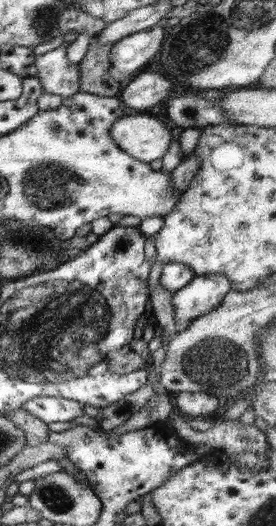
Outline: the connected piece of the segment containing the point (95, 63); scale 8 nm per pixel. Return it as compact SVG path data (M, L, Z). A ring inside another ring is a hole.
M99 35L91 37L88 52L79 68L79 91L101 97L119 97L124 82L109 71L110 50L114 43L100 43Z

